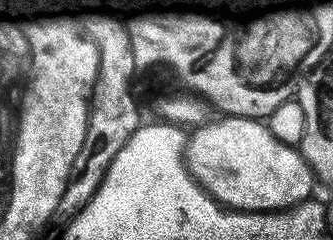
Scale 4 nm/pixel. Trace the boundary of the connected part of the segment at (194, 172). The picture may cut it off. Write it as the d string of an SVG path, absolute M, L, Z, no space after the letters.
M252 117L218 118L196 126L188 134L184 151L190 175L214 201L243 213L272 213L314 196L313 170L294 146L271 135L268 124Z

